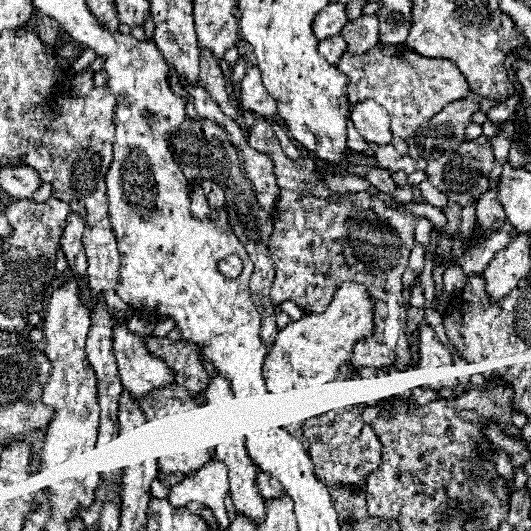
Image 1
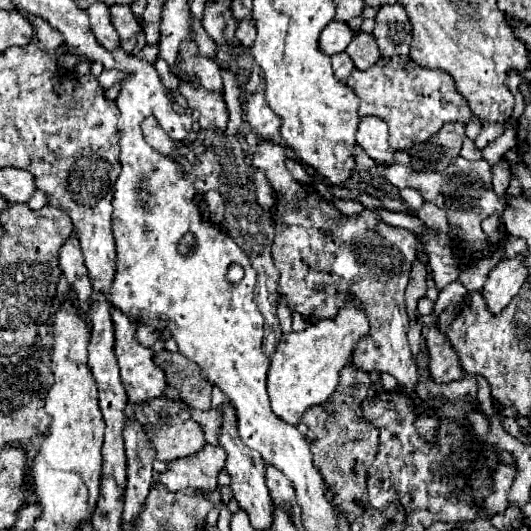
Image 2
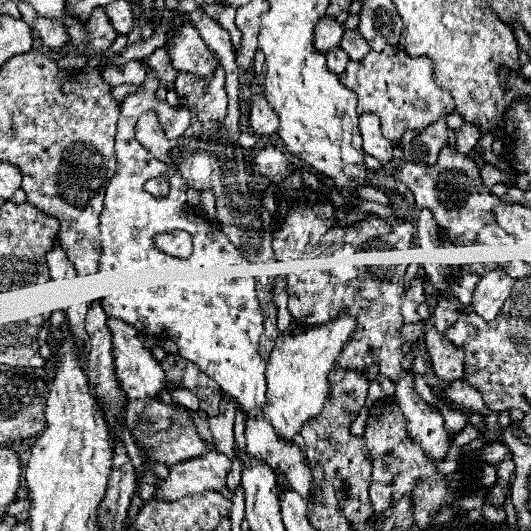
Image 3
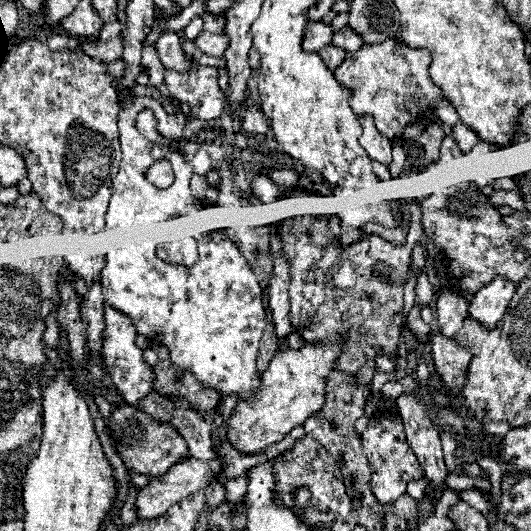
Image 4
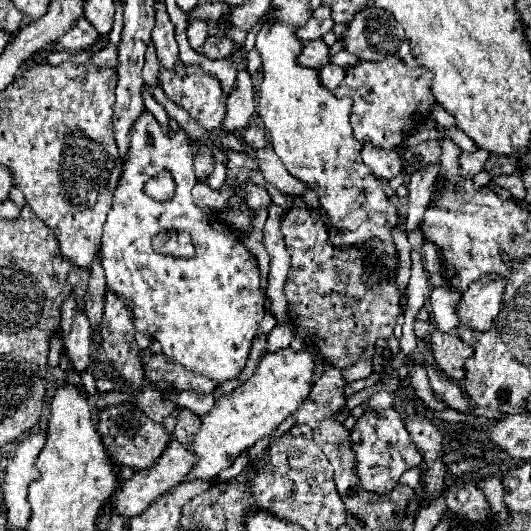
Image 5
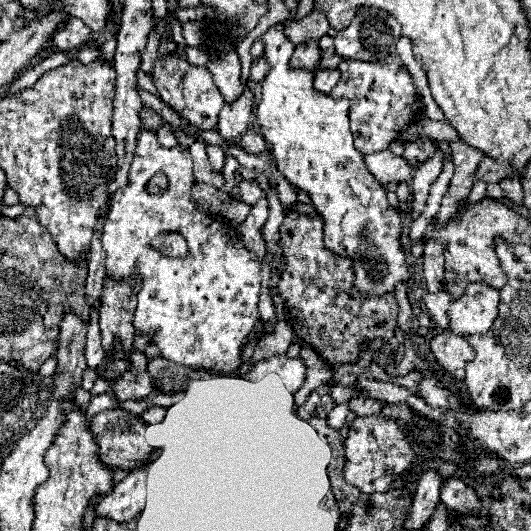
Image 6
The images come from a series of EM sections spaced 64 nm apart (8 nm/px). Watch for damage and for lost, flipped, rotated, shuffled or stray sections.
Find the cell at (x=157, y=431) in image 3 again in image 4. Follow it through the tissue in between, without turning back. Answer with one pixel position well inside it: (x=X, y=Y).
(x=147, y=446)

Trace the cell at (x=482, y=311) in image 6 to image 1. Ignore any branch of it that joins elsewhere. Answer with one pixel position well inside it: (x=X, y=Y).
(x=509, y=268)

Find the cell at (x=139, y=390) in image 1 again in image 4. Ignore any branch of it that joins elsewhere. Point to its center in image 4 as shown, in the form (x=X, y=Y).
(x=134, y=379)

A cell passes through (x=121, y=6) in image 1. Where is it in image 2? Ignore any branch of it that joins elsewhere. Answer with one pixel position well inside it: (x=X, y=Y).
(x=129, y=27)

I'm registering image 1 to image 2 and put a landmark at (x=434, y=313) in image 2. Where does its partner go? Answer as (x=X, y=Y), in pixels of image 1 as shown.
(x=430, y=308)

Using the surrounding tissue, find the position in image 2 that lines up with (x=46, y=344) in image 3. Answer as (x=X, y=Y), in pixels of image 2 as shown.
(x=49, y=327)

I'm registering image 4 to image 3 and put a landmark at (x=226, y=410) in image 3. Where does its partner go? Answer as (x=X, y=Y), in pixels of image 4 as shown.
(x=225, y=415)

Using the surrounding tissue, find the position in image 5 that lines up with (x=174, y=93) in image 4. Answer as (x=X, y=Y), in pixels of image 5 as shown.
(x=176, y=100)

